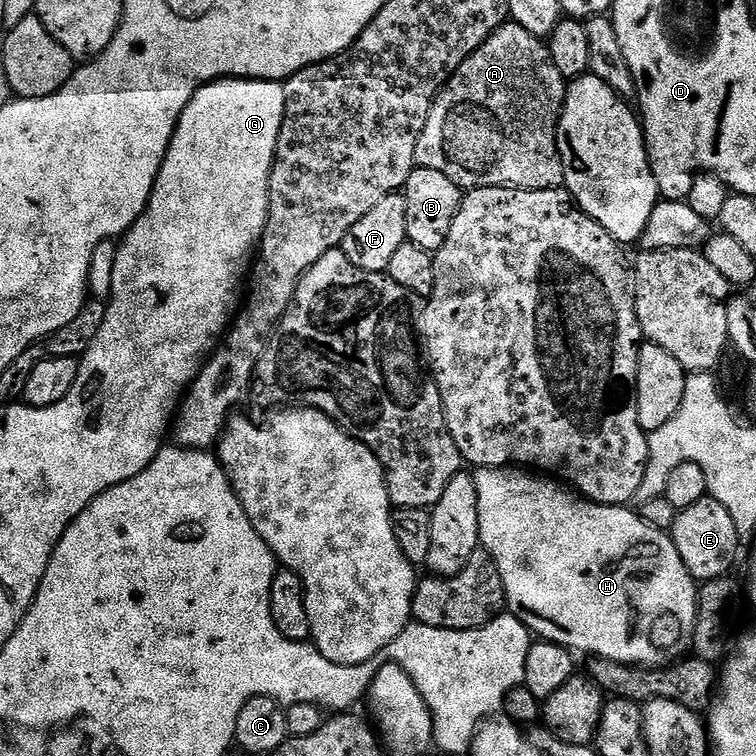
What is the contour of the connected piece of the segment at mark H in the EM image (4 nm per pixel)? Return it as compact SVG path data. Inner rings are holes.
M519 467L482 468L475 473L478 490L478 526L483 551L494 558L498 574L504 583L504 602L507 611L524 623L533 637L549 640L571 650L573 653L589 652L589 657L613 660L623 664L637 664L639 668L667 668L668 665L685 659L692 646L692 635L696 629L696 614L700 610L697 581L686 570L671 535L650 526L640 516L639 511L628 506L614 504L593 504L591 500L578 498L571 487L557 482L544 474L533 474Z

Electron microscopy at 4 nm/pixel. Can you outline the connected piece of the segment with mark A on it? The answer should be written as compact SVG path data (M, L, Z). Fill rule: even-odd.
M511 22L502 25L444 85L432 103L426 126L418 138L416 162L421 168L438 170L462 190L474 188L521 188L550 190L564 187L564 167L556 141L568 84L558 74L547 43Z

